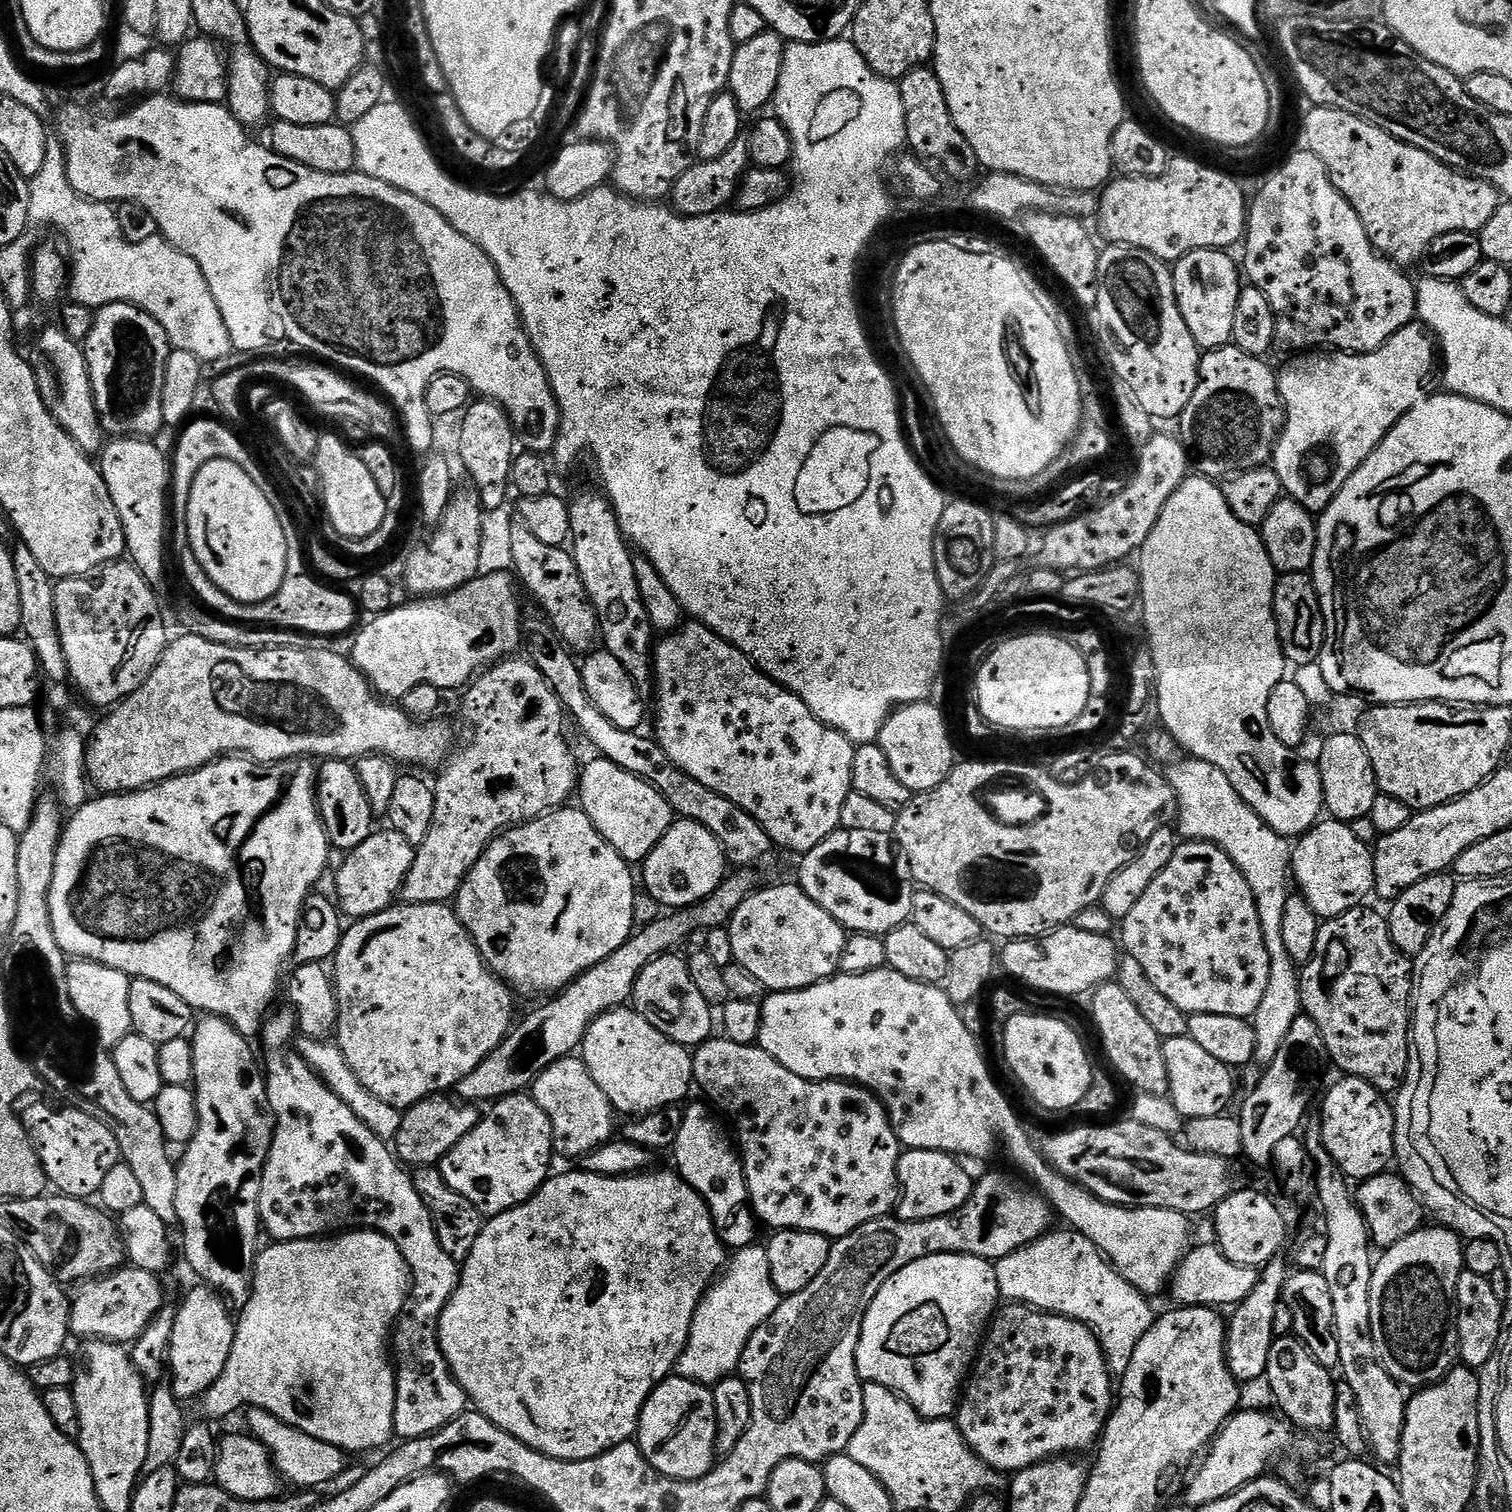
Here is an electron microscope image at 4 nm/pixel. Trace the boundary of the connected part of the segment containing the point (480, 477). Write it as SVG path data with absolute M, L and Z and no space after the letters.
M487 398L469 403L460 424L460 460L472 479L485 513L496 512L508 500L512 488L512 462L518 455L516 431L501 404Z

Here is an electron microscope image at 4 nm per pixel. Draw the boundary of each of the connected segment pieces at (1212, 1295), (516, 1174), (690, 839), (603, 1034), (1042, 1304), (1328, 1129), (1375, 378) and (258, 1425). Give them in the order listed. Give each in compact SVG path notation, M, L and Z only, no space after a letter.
M1215 1243L1198 1244L1185 1254L1184 1260L1176 1268L1176 1273L1172 1275L1170 1293L1176 1299L1175 1303L1180 1306L1207 1306L1225 1310L1224 1308L1231 1309L1244 1301L1259 1282L1259 1271L1230 1262L1230 1258L1223 1256Z
M531 1095L503 1096L487 1111L481 1115L474 1130L470 1130L470 1134L466 1134L466 1138L462 1138L462 1142L458 1142L458 1146L451 1148L440 1160L438 1171L450 1186L450 1190L462 1194L466 1202L470 1202L479 1210L481 1217L491 1218L525 1204L543 1186L550 1176L548 1167L552 1164L554 1149L550 1139L548 1118L538 1105L533 1104Z
M677 819L668 827L658 846L654 846L652 853L642 862L642 888L665 909L690 908L705 900L724 881L724 866L724 848L710 829L696 821Z
M625 1006L615 1008L602 1014L586 1030L584 1040L578 1049L590 1078L594 1080L598 1090L602 1092L612 1104L617 1113L625 1112L625 1117L639 1118L649 1112L668 1110L671 1104L676 1104L693 1087L692 1057L689 1049L682 1044L675 1044L666 1034L662 1034L642 1014L638 1014L635 1007Z
M1050 1230L1041 1240L995 1261L1001 1297L1013 1304L1026 1304L1082 1322L1100 1339L1109 1372L1122 1374L1130 1366L1138 1342L1154 1322L1149 1297L1130 1286L1088 1238L1071 1230L1056 1231Z
M1344 1076L1337 1084L1328 1088L1324 1101L1320 1104L1320 1140L1328 1151L1327 1159L1338 1169L1339 1175L1349 1181L1363 1182L1372 1176L1381 1175L1388 1163L1393 1163L1394 1149L1397 1147L1396 1117L1391 1103L1386 1101L1385 1093L1379 1092L1369 1080L1363 1080L1357 1076Z
M1413 322L1398 330L1398 334L1378 350L1353 354L1335 350L1316 350L1311 354L1296 354L1278 372L1280 393L1284 399L1284 429L1276 443L1276 453L1271 458L1278 478L1282 478L1285 493L1297 500L1303 508L1319 514L1342 490L1342 486L1366 462L1366 458L1383 442L1386 434L1405 414L1438 384L1442 360L1438 355L1438 341L1423 322Z
M260 1408L251 1409L247 1415L247 1431L267 1448L277 1473L287 1483L289 1480L296 1487L293 1489L316 1490L322 1482L330 1482L330 1478L338 1478L338 1474L342 1474L346 1467L346 1453L338 1446L330 1446L330 1442L310 1438L310 1434L274 1418L274 1414L264 1412Z

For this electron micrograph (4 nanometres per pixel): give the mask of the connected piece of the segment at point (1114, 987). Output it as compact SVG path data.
M1115 982L1101 984L1091 993L1092 1020L1100 1031L1100 1040L1104 1043L1104 1052L1108 1060L1140 1092L1163 1093L1166 1088L1164 1075L1164 1049L1158 1034L1150 1027L1150 1022L1142 1018L1134 1002Z

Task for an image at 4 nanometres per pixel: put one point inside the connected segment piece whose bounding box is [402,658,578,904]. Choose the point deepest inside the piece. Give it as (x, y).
(514, 766)

